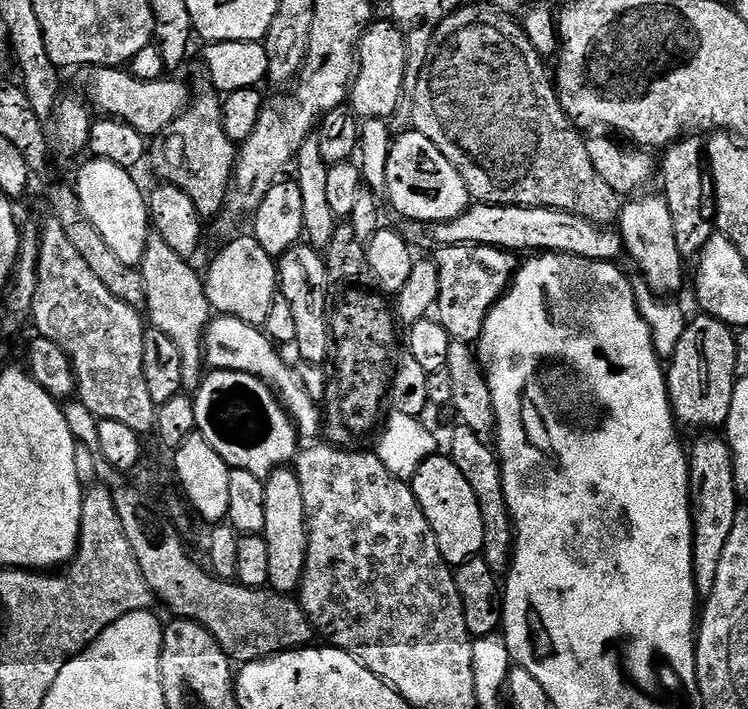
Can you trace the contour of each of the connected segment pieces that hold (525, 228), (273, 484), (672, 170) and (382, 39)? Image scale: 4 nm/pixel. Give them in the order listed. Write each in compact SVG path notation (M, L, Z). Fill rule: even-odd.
M473 203L462 215L445 222L424 223L419 220L403 221L402 235L409 245L436 244L440 248L454 247L456 245L484 245L486 247L511 250L522 254L563 254L565 256L578 256L581 260L607 260L619 261L622 256L622 241L615 231L605 230L603 227L591 224L580 216L569 212L559 212L553 208L523 208L522 206L506 206L505 204Z
M285 466L267 477L266 490L266 526L263 538L270 550L269 585L275 591L292 594L300 587L304 579L304 563L308 553L308 526L304 519L304 503L300 479L291 467Z
M684 138L671 145L662 156L662 176L664 189L662 195L670 206L674 218L674 238L678 238L678 250L686 258L699 257L710 238L717 231L716 226L716 190L712 187L706 152L699 139Z
M392 22L373 23L358 49L358 67L350 85L350 108L357 117L370 120L384 120L400 104L404 96L408 46L404 32Z

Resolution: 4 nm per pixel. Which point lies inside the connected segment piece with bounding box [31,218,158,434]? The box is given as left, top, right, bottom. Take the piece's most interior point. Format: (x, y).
(103, 336)

